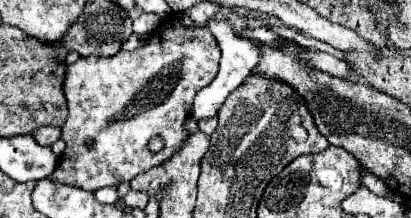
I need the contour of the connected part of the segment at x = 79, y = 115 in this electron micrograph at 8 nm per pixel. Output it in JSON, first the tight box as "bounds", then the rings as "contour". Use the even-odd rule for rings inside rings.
{"bounds":[49,17,221,191],"contour":[[[175,17],[165,21],[165,33],[155,31],[137,51],[119,51],[113,57],[79,57],[77,63],[67,67],[63,85],[69,115],[61,127],[61,139],[67,143],[67,147],[49,179],[75,185],[85,191],[97,191],[107,185],[131,181],[137,173],[163,163],[189,137],[189,133],[183,129],[183,121],[191,113],[197,91],[215,79],[219,59],[221,47],[207,27],[183,27]],[[153,137],[163,139],[163,149],[157,153],[149,149],[149,141]],[[87,139],[93,139],[93,145],[87,145]]]}

